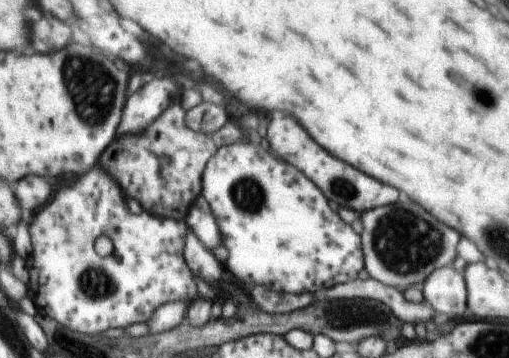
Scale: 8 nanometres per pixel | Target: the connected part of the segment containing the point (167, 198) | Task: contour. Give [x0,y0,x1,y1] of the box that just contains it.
[100,103,240,221]

